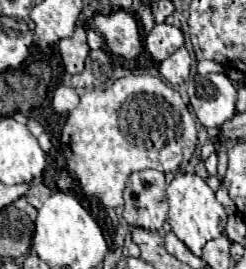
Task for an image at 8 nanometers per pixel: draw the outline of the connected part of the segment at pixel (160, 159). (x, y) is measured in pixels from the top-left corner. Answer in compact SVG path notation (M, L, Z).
M127 76L113 86L81 94L79 106L69 114L61 150L69 172L79 180L87 196L95 196L105 208L123 206L123 188L131 172L155 168L177 172L193 156L197 128L181 94L155 76Z

